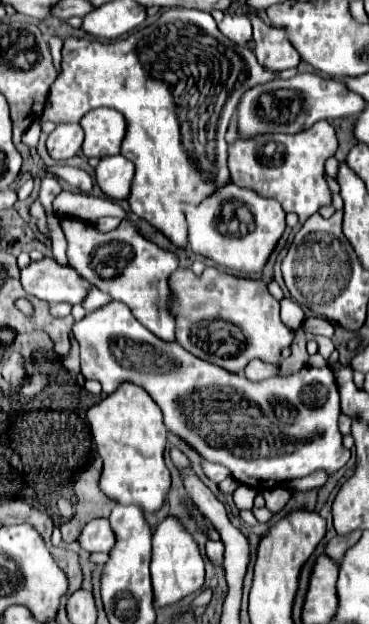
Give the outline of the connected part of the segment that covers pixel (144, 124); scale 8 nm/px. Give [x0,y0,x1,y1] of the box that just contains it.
[35,33,279,247]

